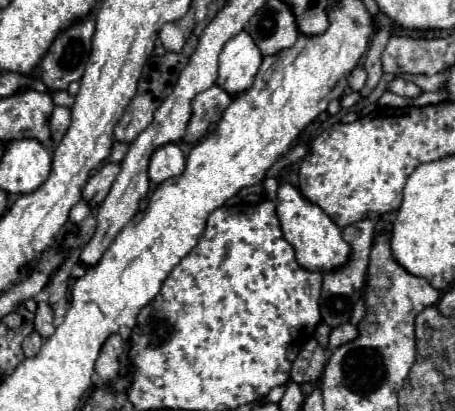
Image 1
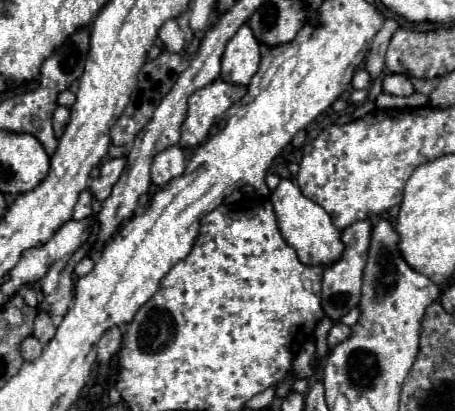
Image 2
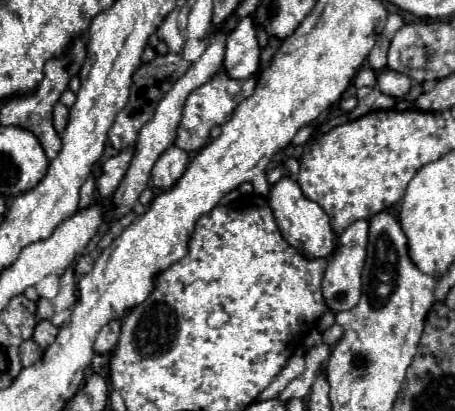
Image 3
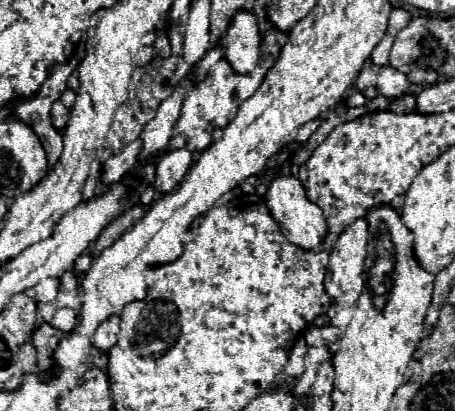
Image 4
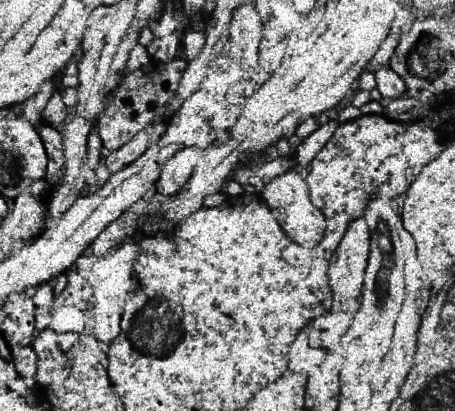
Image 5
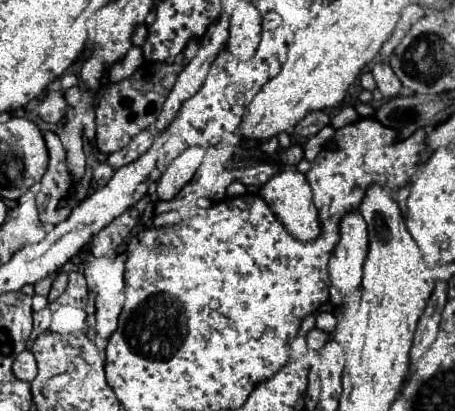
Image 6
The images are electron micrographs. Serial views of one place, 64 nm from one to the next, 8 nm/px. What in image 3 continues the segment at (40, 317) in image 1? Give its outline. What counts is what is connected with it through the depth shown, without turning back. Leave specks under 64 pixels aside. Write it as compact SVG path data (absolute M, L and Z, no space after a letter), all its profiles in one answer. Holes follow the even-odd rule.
M42 320L36 324L36 330L34 330L34 342L40 346L40 350L44 352L54 340L56 340L56 334L58 334L58 328L52 326L48 320Z

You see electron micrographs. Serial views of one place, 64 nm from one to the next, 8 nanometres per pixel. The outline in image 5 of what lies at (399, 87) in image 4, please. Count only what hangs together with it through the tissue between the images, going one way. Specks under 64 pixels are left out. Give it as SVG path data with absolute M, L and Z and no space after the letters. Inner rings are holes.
M388 64L376 66L376 86L384 98L396 98L404 90L404 82Z

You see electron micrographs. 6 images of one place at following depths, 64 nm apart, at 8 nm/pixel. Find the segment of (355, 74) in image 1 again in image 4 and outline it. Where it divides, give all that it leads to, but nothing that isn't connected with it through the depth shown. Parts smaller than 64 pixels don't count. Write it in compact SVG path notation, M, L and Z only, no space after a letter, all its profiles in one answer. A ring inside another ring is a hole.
M364 68L356 80L356 88L362 92L364 88L368 86L374 86L376 84L376 72L372 68Z

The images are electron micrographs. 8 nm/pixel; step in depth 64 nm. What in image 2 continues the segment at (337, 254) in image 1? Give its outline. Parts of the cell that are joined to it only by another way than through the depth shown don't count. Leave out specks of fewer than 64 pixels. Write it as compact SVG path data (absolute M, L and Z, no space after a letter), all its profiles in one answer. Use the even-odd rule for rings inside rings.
M280 180L278 188L272 192L270 200L272 200L278 228L284 236L284 240L296 250L298 258L304 264L326 264L328 266L328 264L332 264L332 260L340 258L340 252L344 250L340 232L334 228L326 210L322 206L318 206L316 202L308 200L306 196L302 196L300 188L292 180Z

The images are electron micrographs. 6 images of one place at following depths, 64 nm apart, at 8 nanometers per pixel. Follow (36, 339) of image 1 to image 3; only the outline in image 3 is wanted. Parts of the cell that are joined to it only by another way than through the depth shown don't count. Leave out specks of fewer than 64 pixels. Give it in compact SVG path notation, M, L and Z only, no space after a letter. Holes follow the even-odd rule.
M26 340L26 342L20 346L22 366L32 366L32 364L36 364L40 358L42 358L42 352L40 352L40 348L38 348L38 344L36 344L34 340Z

